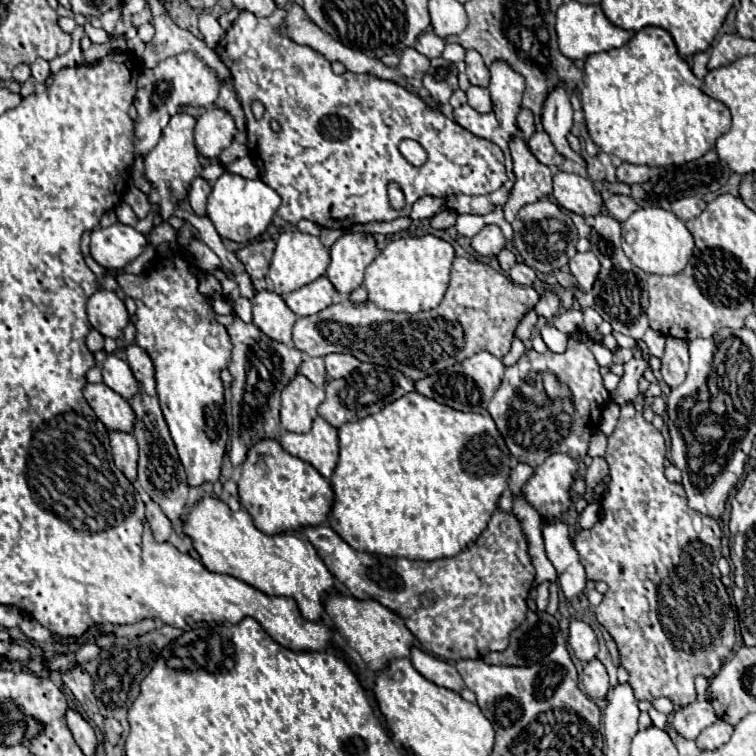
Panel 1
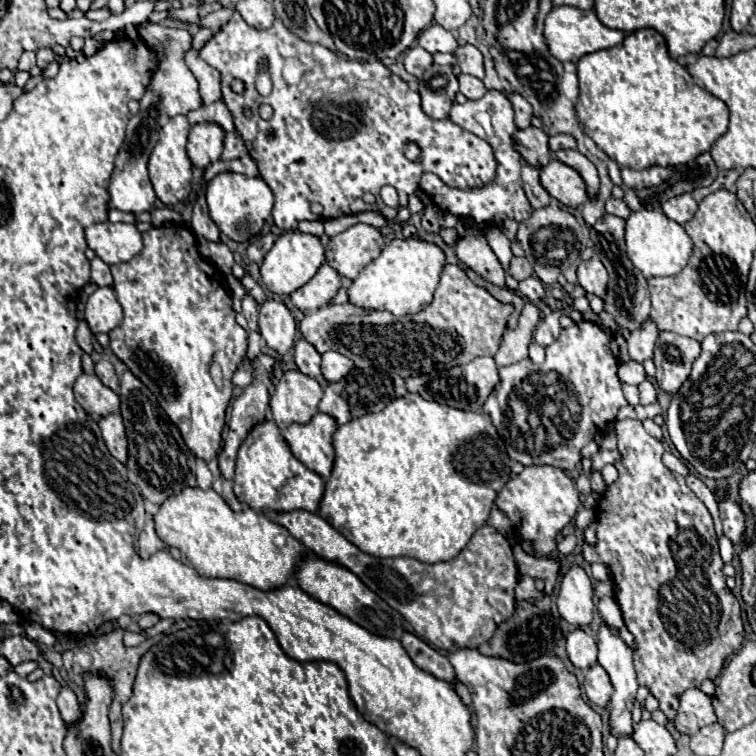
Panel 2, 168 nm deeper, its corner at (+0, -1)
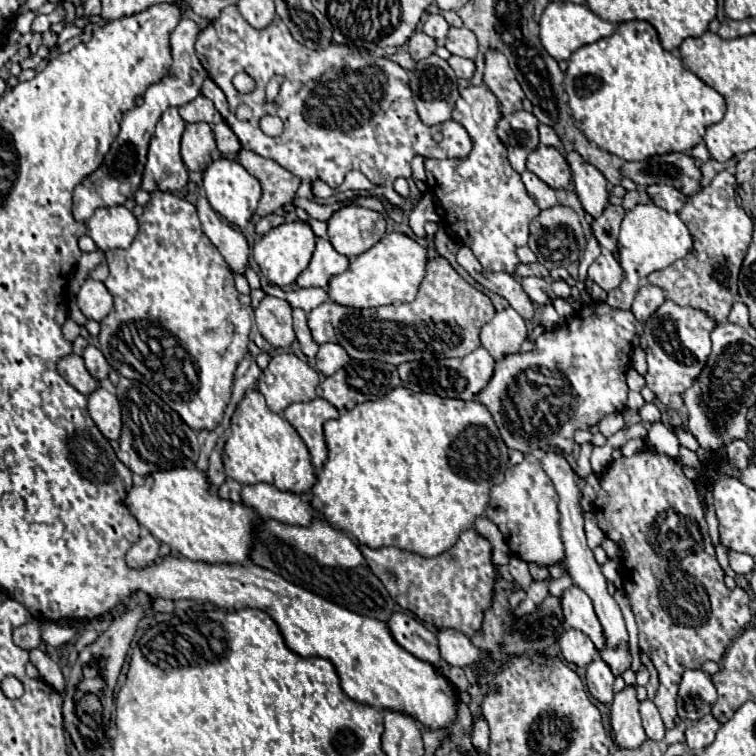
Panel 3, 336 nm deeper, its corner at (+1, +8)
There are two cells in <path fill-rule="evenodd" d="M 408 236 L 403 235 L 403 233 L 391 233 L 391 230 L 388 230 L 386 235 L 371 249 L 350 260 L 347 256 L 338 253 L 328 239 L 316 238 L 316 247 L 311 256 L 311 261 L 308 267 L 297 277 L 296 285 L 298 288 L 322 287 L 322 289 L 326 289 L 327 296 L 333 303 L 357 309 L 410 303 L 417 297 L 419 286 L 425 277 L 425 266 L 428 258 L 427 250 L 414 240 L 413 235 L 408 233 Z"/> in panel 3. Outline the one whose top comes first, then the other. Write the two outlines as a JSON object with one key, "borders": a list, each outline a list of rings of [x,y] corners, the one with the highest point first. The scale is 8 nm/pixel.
{"borders":[[[[386,232],[371,249],[350,259],[347,270],[333,275],[326,287],[330,301],[357,309],[371,309],[384,305],[410,303],[417,297],[419,286],[425,277],[427,250],[408,233]]],[[[316,238],[316,247],[311,261],[296,279],[300,287],[322,287],[326,289],[329,279],[347,270],[349,258],[338,253],[328,239]]]]}

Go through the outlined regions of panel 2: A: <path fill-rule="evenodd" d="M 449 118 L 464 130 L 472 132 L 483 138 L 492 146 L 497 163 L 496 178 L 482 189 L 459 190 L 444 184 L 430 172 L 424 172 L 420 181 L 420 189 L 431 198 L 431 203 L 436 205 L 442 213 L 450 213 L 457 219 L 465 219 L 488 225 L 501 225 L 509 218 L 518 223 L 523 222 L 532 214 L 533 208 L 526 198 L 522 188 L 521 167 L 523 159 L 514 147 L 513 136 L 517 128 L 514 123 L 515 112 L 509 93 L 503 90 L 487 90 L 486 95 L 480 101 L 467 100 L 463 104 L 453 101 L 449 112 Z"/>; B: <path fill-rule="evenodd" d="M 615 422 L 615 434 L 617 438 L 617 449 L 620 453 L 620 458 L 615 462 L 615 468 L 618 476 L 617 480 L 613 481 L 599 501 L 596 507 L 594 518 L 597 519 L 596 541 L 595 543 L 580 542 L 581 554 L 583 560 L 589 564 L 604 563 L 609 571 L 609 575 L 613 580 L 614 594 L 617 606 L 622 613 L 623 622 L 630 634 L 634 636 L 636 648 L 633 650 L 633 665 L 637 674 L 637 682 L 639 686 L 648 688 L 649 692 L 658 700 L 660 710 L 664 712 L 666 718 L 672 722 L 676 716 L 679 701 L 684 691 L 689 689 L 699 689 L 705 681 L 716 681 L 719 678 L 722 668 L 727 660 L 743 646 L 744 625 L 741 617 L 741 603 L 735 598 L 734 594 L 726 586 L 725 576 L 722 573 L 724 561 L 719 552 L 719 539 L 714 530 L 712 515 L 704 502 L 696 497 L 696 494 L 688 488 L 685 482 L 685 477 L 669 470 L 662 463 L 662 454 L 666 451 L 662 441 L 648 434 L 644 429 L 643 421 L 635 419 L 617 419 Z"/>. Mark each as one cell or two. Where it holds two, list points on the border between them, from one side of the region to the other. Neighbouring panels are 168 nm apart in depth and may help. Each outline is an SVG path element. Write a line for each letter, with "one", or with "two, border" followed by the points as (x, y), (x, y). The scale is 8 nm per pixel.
A: one
B: one

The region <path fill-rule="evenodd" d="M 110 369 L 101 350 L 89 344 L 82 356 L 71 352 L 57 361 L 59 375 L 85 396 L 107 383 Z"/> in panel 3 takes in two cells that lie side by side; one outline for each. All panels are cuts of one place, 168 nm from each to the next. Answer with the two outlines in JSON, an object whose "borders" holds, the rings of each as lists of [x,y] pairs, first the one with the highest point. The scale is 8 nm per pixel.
{"borders":[[[[87,345],[82,353],[82,359],[87,372],[92,375],[96,381],[100,381],[101,384],[105,384],[108,381],[108,374],[110,366],[107,364],[103,353],[96,346]]],[[[73,352],[57,361],[57,372],[67,383],[70,383],[79,393],[83,393],[85,396],[93,393],[101,385],[100,381],[96,381],[87,372],[82,356],[75,355]]]]}

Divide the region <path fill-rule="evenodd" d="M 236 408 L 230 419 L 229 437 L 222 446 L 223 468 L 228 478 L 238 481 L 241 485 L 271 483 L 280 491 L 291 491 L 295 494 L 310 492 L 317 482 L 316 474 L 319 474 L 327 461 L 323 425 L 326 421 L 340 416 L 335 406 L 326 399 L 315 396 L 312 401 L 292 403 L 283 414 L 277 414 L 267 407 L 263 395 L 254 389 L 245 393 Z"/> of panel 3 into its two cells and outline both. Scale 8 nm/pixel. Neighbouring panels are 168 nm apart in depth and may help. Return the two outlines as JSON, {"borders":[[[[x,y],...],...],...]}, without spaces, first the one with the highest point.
{"borders":[[[[258,390],[247,391],[231,415],[230,434],[222,446],[223,468],[228,478],[241,485],[271,483],[280,491],[308,493],[317,482],[309,448],[282,414],[267,407]]],[[[315,396],[312,401],[292,403],[283,411],[282,416],[289,421],[309,448],[314,472],[319,474],[327,461],[323,425],[326,421],[339,417],[339,412],[329,401]]]]}

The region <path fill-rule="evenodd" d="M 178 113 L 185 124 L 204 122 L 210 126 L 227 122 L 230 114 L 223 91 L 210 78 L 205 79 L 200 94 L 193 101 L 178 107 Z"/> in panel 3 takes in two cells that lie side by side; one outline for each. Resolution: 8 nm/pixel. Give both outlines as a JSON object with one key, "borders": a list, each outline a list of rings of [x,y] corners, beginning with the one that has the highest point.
{"borders":[[[[205,79],[200,94],[205,95],[205,97],[213,101],[215,108],[223,116],[224,122],[227,122],[228,115],[230,114],[227,99],[223,91],[217,87],[217,84],[212,79]]],[[[199,94],[186,105],[178,107],[178,113],[185,121],[185,124],[204,122],[212,126],[224,122],[223,116],[215,108],[213,101],[202,94]]]]}

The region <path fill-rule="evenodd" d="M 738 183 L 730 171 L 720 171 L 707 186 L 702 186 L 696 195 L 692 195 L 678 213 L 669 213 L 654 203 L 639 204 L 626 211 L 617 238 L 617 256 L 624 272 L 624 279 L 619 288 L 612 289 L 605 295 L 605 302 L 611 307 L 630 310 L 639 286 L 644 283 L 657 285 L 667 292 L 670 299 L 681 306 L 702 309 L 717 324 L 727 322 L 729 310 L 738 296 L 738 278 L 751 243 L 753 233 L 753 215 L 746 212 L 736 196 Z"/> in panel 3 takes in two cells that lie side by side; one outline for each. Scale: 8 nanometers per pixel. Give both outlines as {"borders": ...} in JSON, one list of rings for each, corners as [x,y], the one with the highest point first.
{"borders":[[[[726,170],[717,173],[709,185],[702,186],[696,195],[692,195],[683,209],[679,211],[679,217],[689,228],[689,233],[693,239],[691,251],[682,259],[677,259],[675,263],[668,265],[665,269],[654,271],[647,277],[648,284],[657,285],[667,292],[666,299],[674,301],[677,305],[702,309],[714,318],[717,324],[727,322],[733,302],[739,299],[739,273],[754,230],[753,215],[746,212],[741,206],[739,198],[736,196],[736,188],[738,188],[738,183],[734,174]]],[[[654,203],[639,204],[626,211],[617,238],[617,256],[624,272],[624,279],[619,288],[612,289],[605,295],[605,302],[611,307],[630,310],[639,286],[647,283],[647,277],[654,271],[665,269],[689,254],[693,239],[687,225],[681,221],[678,213],[669,213]]]]}

